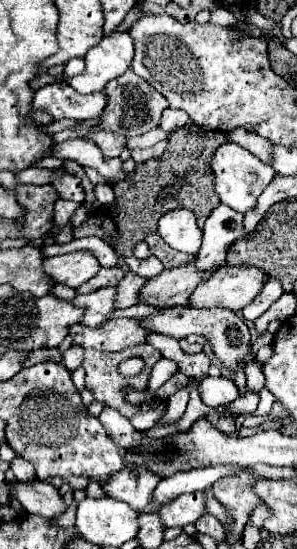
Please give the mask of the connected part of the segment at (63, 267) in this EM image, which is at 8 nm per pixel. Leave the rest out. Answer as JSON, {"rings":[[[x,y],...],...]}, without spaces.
{"rings":[[[72,252],[46,260],[46,274],[54,276],[54,284],[66,284],[70,288],[78,288],[90,276],[96,276],[98,270],[100,264],[90,252]]]}

